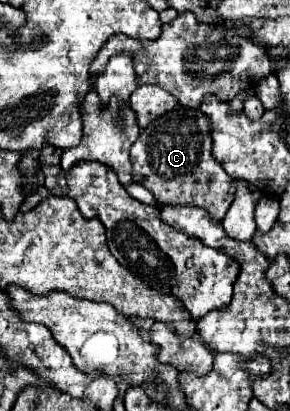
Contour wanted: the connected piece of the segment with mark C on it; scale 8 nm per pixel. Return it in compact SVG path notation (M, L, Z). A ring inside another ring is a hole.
M176 107L152 121L140 131L140 137L130 149L130 159L134 165L134 181L152 191L160 203L200 207L216 221L224 217L232 203L232 177L212 157L210 119L200 109Z

